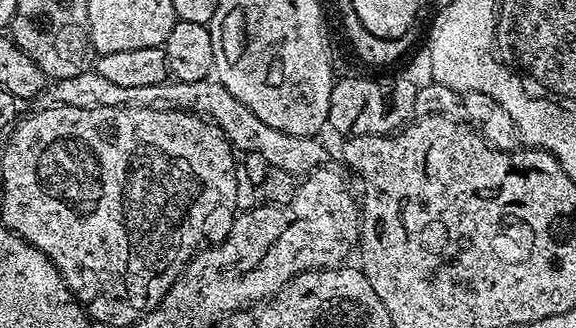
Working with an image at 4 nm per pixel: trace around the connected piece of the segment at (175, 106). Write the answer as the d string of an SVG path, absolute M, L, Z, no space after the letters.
M94 69L91 71L83 71L78 73L78 77L70 77L69 79L57 79L49 82L44 90L36 96L34 100L37 108L46 107L73 107L74 109L102 109L103 107L168 107L172 111L190 111L193 115L202 115L206 119L211 119L213 123L217 123L222 129L222 133L229 141L232 142L233 148L240 153L256 153L263 156L268 162L269 167L277 167L278 169L286 169L286 173L297 177L307 176L316 170L325 162L324 147L319 143L319 138L311 135L291 135L290 133L282 133L282 129L274 129L270 125L266 125L266 121L260 120L255 113L250 113L250 109L246 109L246 105L242 105L242 101L238 101L238 97L234 97L234 93L230 93L230 89L226 89L226 85L222 85L219 79L209 77L202 81L165 81L158 85L146 85L139 89L126 89L122 85L111 82L106 77L102 77L102 73L98 73Z

